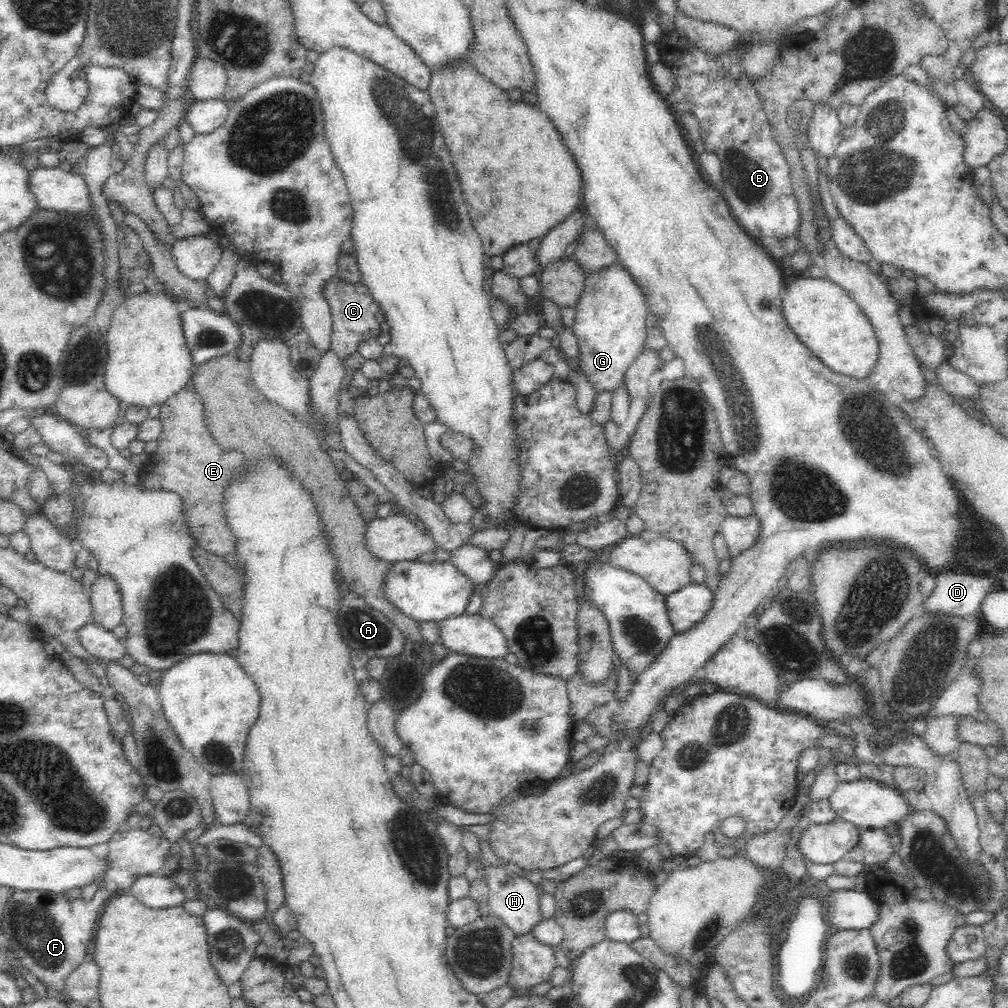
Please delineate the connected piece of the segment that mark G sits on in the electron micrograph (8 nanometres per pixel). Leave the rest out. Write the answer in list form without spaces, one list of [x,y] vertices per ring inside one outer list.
[[[619,262],[606,268],[590,272],[585,279],[585,288],[575,307],[574,335],[578,338],[580,354],[578,360],[582,374],[588,378],[596,393],[614,393],[618,384],[624,380],[625,372],[632,359],[640,352],[646,340],[647,303],[642,290],[633,277]]]

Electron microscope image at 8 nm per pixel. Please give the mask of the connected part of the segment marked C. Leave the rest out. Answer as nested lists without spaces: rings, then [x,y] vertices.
[[[336,275],[325,287],[325,296],[330,303],[333,315],[333,334],[330,349],[340,359],[345,359],[356,351],[360,341],[376,339],[382,333],[382,324],[386,322],[384,311],[361,281],[352,284]]]

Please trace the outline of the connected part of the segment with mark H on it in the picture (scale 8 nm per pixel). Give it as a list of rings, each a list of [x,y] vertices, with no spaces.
[[[504,866],[484,867],[487,880],[489,880],[488,908],[492,914],[498,915],[508,925],[516,936],[526,936],[532,933],[536,924],[543,919],[540,910],[540,889],[538,884],[532,884],[529,880],[516,873],[507,871]]]

